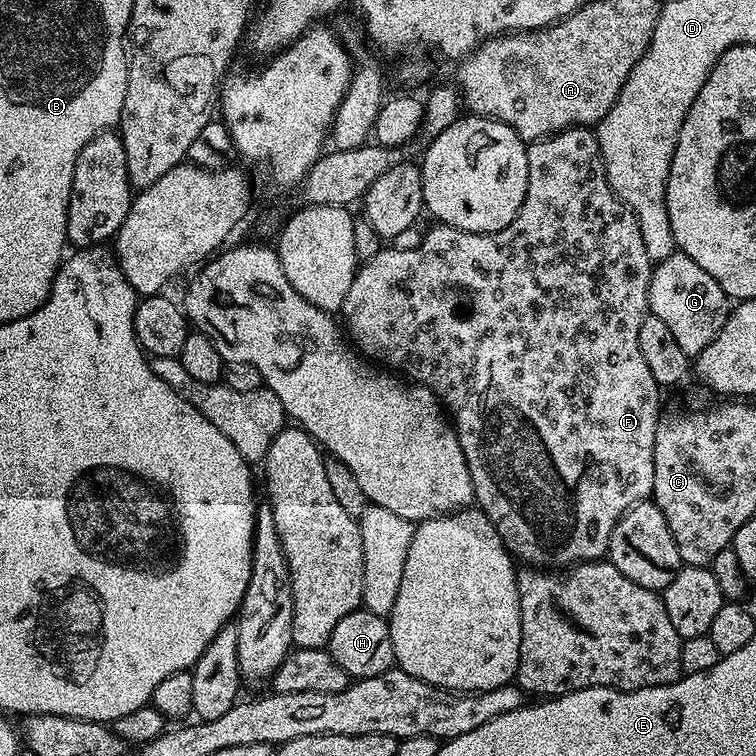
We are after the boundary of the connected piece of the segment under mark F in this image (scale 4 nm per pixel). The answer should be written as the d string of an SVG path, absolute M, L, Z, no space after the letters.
M573 126L564 128L561 132L553 132L545 140L537 140L527 145L528 150L528 181L526 182L526 198L510 226L506 226L497 232L467 232L458 230L449 224L439 222L433 223L433 228L429 232L425 231L420 237L420 244L414 250L398 250L395 246L381 247L374 258L363 261L357 267L354 282L350 282L350 290L346 294L346 302L342 309L343 327L350 337L351 343L369 361L407 378L409 381L422 384L435 394L437 400L446 409L447 415L454 421L456 437L462 446L462 454L466 458L466 466L470 470L470 482L472 483L472 495L475 503L481 512L490 518L494 530L502 538L504 547L512 553L517 561L525 560L523 563L528 566L535 566L540 570L568 570L577 564L587 564L594 560L599 560L607 553L610 534L614 526L623 518L624 513L638 504L642 500L651 497L652 487L654 486L654 442L656 441L656 427L662 415L660 409L660 395L662 389L660 385L654 382L654 374L650 374L650 369L642 359L642 350L638 350L638 330L642 330L642 322L650 314L648 311L648 287L654 262L646 254L646 246L642 242L642 230L638 226L638 218L626 207L616 196L616 192L610 186L607 174L604 173L604 164L600 161L600 147L595 131L588 126Z

